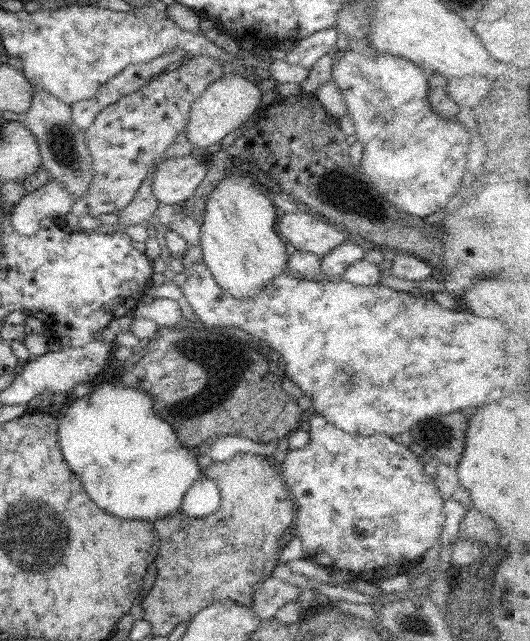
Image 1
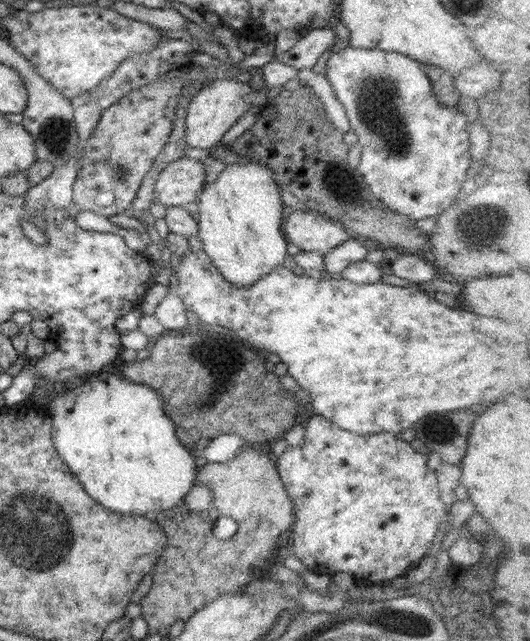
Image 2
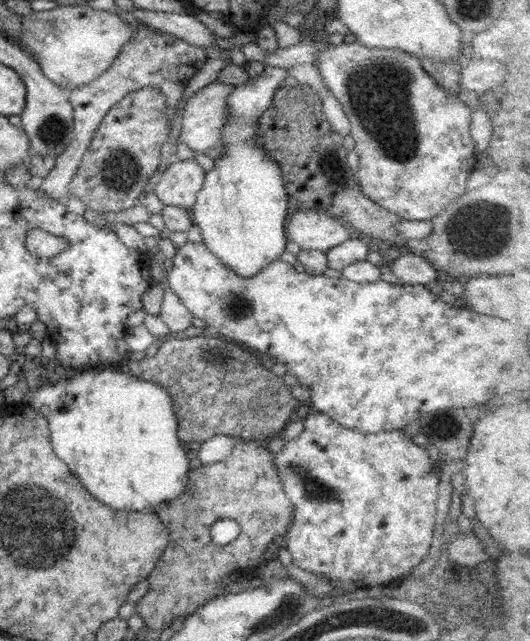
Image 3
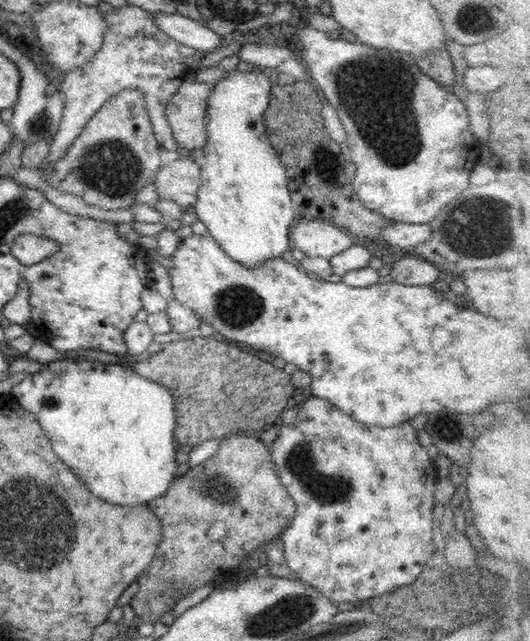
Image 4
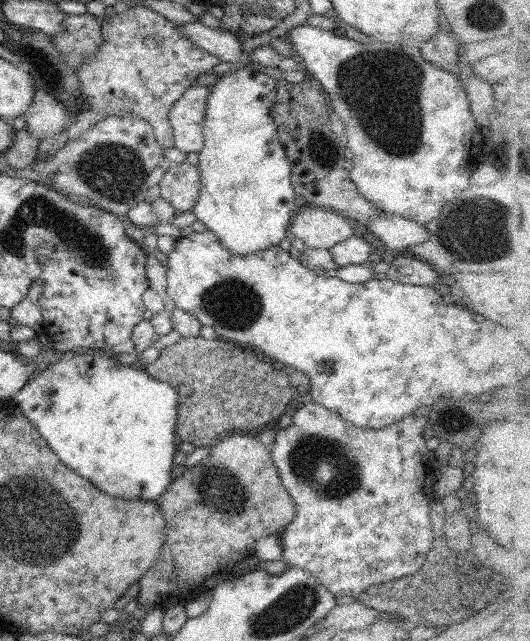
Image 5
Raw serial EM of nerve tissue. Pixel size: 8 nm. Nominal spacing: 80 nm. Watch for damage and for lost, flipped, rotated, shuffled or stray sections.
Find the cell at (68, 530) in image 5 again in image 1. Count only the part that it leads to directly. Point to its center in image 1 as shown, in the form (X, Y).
(39, 567)

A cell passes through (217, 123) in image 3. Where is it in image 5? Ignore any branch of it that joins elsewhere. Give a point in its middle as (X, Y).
(185, 119)

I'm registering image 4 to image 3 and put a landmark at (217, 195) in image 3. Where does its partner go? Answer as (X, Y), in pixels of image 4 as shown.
(220, 194)

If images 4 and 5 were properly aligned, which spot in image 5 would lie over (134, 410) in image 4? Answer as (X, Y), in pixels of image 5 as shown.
(138, 410)

